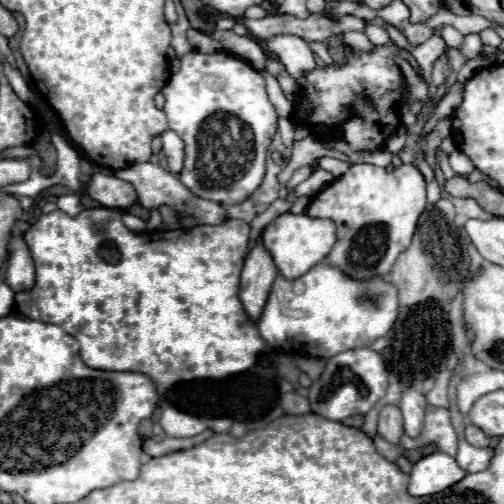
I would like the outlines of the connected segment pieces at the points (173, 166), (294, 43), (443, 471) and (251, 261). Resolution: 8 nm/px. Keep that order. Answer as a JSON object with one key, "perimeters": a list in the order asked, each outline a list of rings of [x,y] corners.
{"perimeters":[[[[166,130],[166,132],[162,134],[162,142],[164,142],[162,152],[164,152],[166,158],[168,158],[168,168],[170,168],[170,172],[178,174],[178,172],[182,170],[182,164],[184,164],[184,158],[186,158],[186,154],[184,154],[184,142],[182,142],[182,138],[180,138],[176,132],[172,132],[172,130]]],[[[290,34],[274,36],[274,38],[266,40],[264,44],[266,44],[266,50],[270,54],[274,54],[286,66],[288,74],[292,78],[296,78],[298,86],[302,86],[302,74],[316,66],[314,54],[308,48],[308,44],[302,38],[290,36]]],[[[432,452],[420,458],[410,472],[408,494],[422,496],[422,494],[436,494],[452,484],[460,482],[466,472],[456,464],[456,460],[444,452]]],[[[258,240],[258,244],[244,262],[240,278],[240,302],[252,322],[260,320],[276,276],[278,276],[276,266],[268,252],[264,250],[262,242]]]]}

